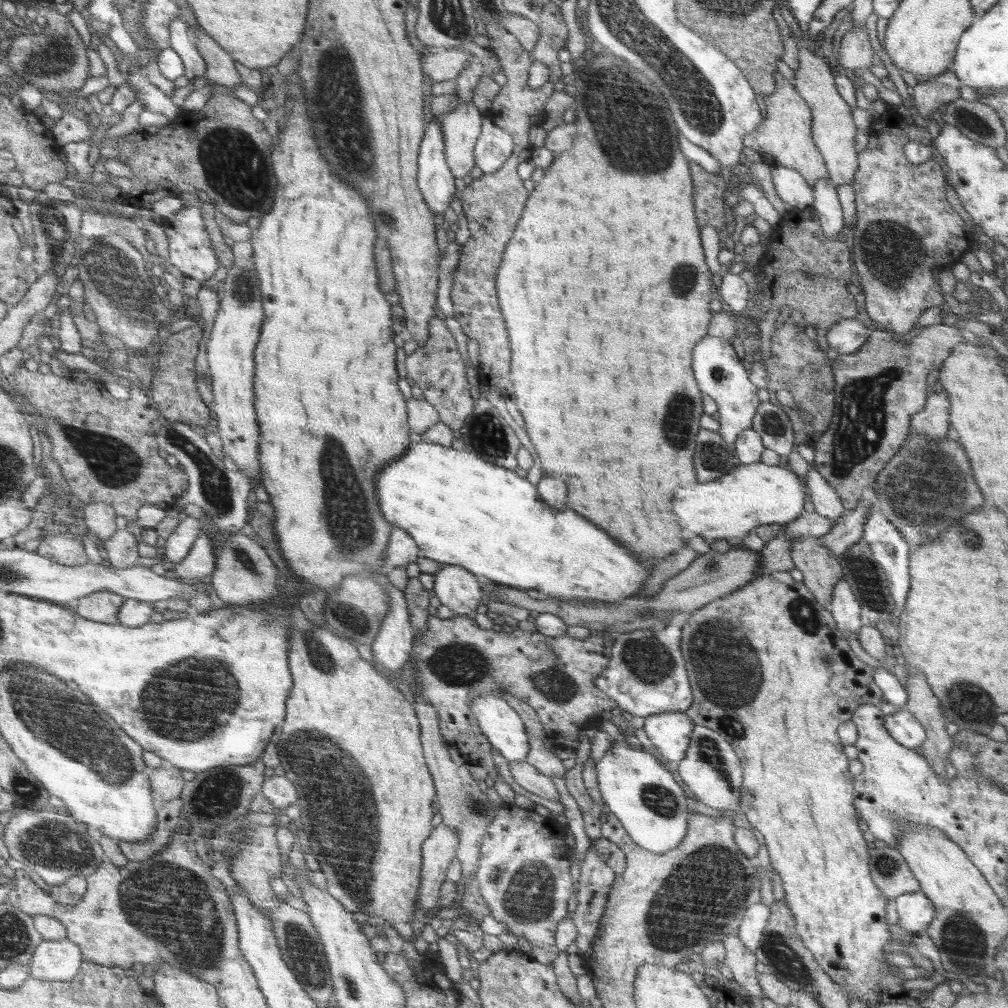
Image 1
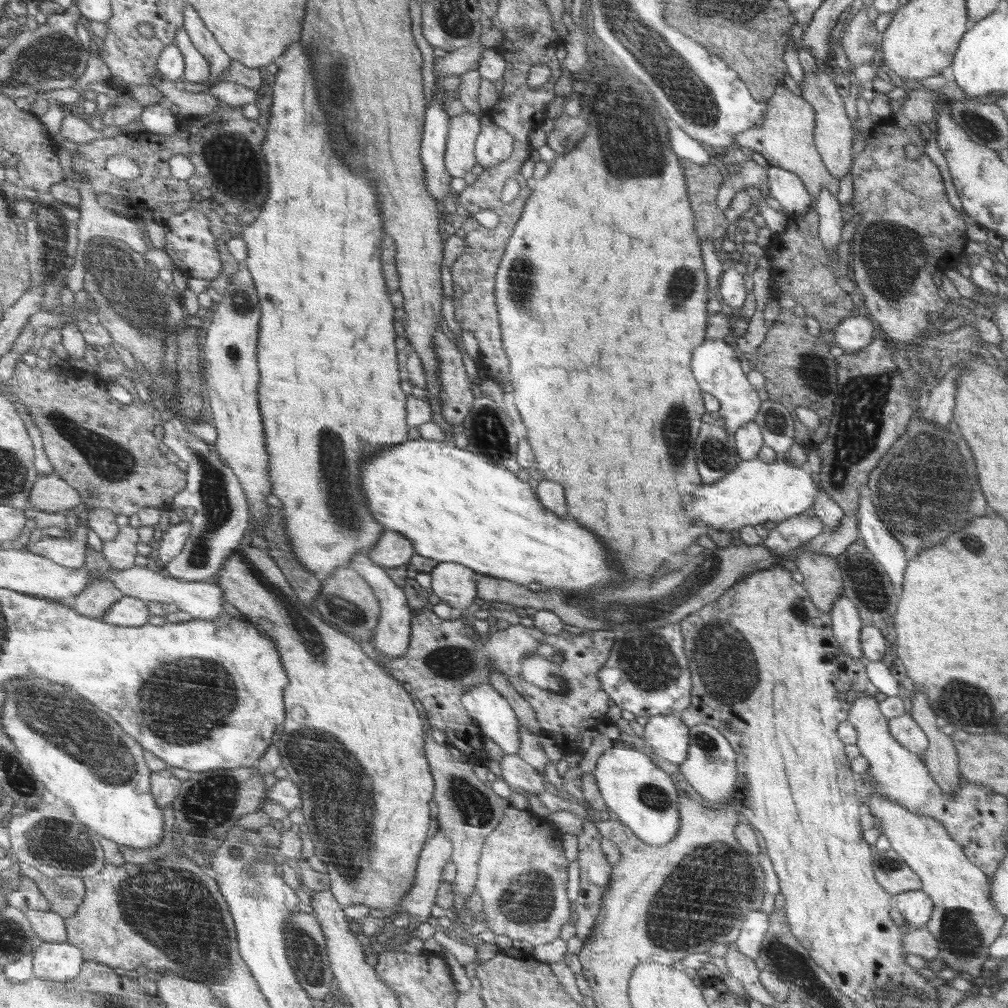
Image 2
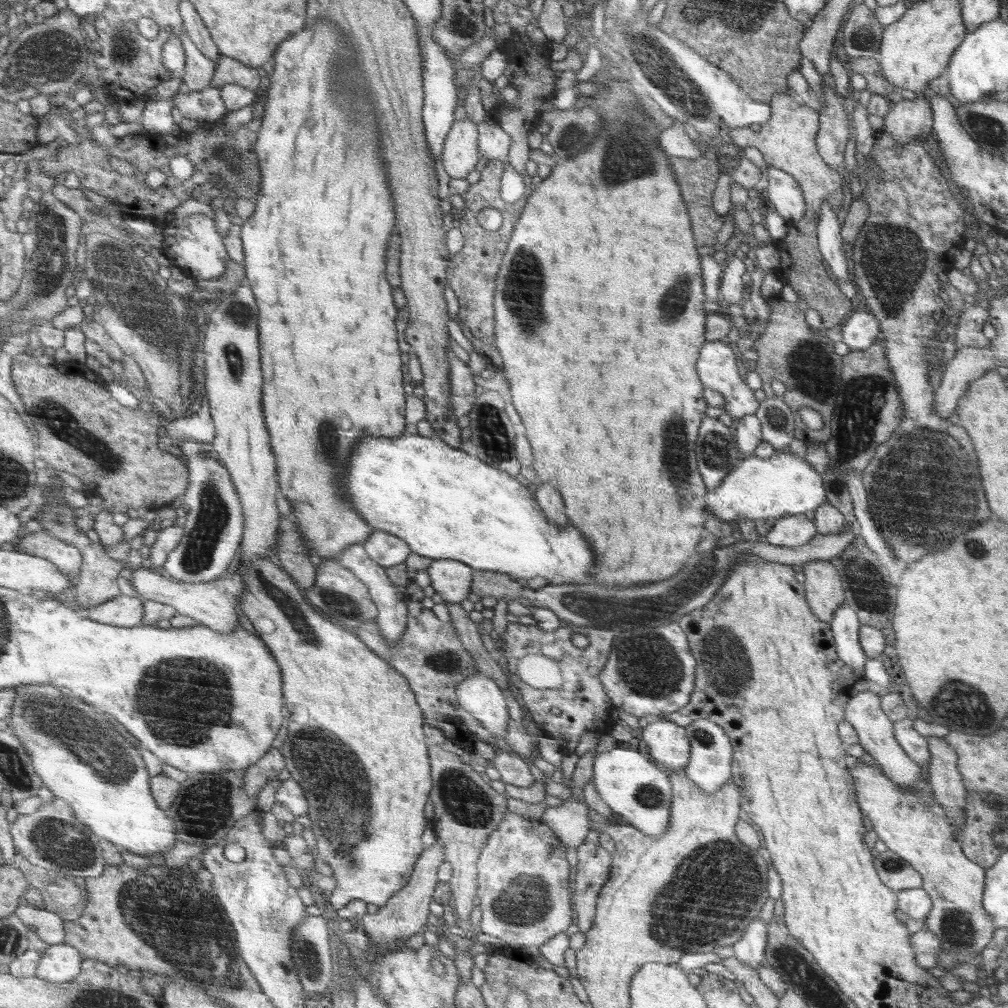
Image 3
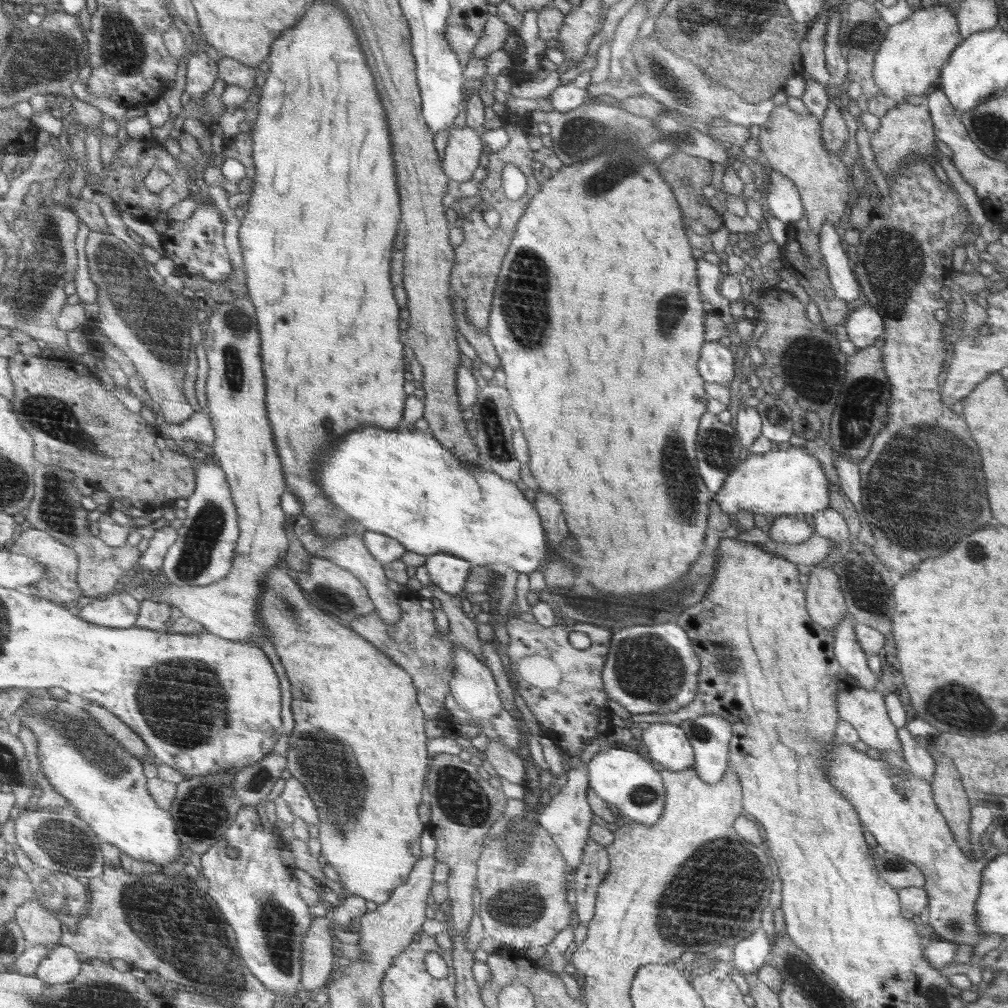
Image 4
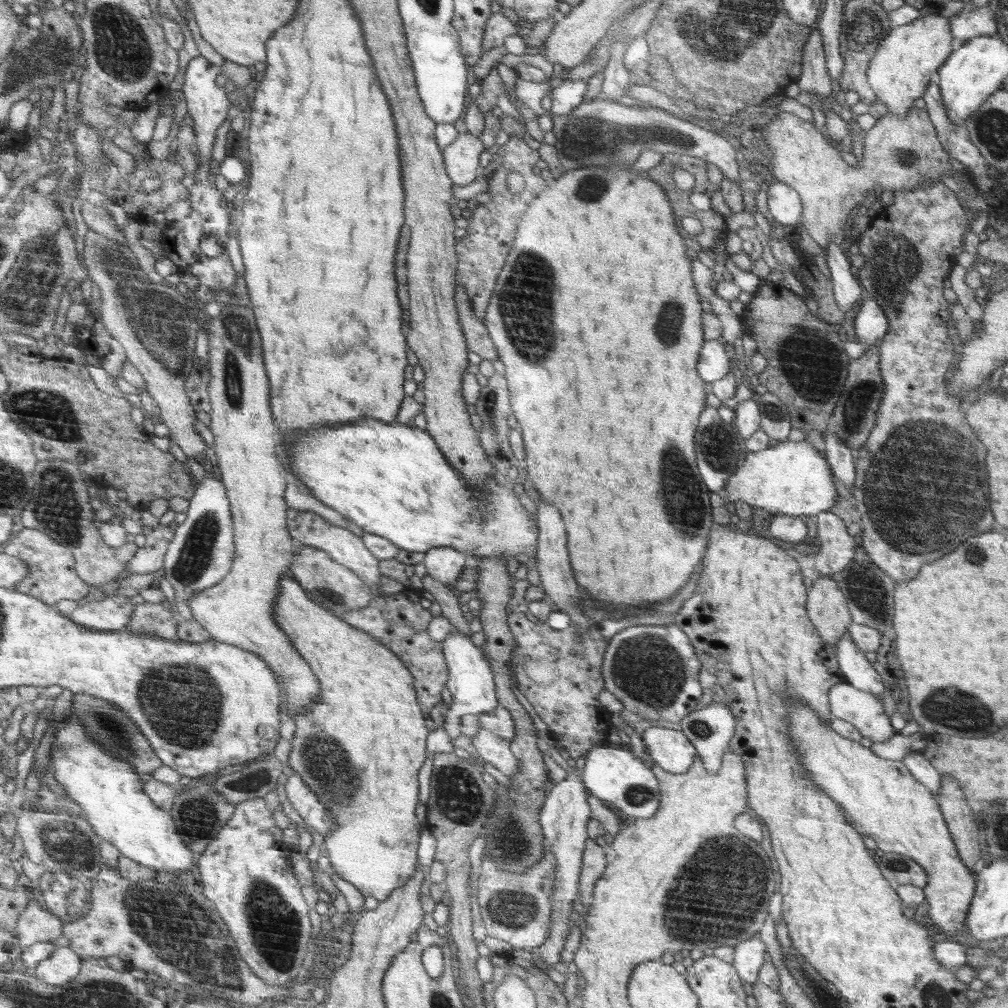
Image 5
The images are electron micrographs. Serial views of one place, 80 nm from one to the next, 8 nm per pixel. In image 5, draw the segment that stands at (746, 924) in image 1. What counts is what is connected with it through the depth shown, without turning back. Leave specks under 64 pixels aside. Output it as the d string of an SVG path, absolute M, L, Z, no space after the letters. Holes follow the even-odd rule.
M756 934L753 939L746 940L745 943L734 947L732 964L741 974L742 980L753 985L760 980L761 967L767 958L766 946L762 944L761 938Z

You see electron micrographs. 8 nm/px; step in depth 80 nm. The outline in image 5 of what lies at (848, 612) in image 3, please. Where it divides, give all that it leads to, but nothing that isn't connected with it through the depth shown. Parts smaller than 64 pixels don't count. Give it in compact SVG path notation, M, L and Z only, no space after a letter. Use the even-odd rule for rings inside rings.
M847 632L841 636L835 648L838 668L847 682L854 688L882 697L885 692L882 679L870 662L870 657L854 644L852 637Z

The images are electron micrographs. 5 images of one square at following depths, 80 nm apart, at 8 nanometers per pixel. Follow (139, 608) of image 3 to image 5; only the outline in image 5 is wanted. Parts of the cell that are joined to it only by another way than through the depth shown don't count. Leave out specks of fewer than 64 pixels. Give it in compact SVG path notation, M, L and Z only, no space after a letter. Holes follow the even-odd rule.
M115 596L96 602L91 600L84 606L79 606L68 617L76 624L99 631L120 631L130 622L134 603L128 601L128 596Z

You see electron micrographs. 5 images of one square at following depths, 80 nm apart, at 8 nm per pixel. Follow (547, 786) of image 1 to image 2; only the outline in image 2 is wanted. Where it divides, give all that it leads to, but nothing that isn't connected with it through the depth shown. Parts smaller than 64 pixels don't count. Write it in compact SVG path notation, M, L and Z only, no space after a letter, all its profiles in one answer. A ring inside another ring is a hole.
M505 754L500 762L503 780L511 788L524 789L532 793L543 793L546 790L544 780L533 766L530 766L520 756L514 754Z

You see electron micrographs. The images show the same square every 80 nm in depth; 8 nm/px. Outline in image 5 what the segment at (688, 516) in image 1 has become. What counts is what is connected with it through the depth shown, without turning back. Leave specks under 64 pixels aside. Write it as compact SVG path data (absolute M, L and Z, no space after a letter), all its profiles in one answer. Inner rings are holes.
M774 441L764 451L747 453L746 460L734 472L722 497L725 502L742 500L750 506L764 508L773 516L785 515L808 518L820 512L830 511L836 503L836 488L834 488L833 468L828 466L812 444L806 441Z

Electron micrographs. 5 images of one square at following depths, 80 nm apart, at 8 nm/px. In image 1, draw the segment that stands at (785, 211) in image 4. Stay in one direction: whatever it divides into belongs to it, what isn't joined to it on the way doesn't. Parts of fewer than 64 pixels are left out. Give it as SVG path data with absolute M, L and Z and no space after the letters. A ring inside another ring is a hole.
M772 166L771 173L778 196L790 204L792 209L803 211L812 206L813 188L797 170L785 166Z

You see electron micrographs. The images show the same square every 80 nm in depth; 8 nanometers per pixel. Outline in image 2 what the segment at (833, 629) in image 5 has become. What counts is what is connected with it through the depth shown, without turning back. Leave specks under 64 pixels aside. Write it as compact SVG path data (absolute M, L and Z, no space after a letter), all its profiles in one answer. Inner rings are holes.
M800 551L795 558L810 600L822 612L830 612L834 601L845 594L844 573L838 561L835 557L814 551Z

